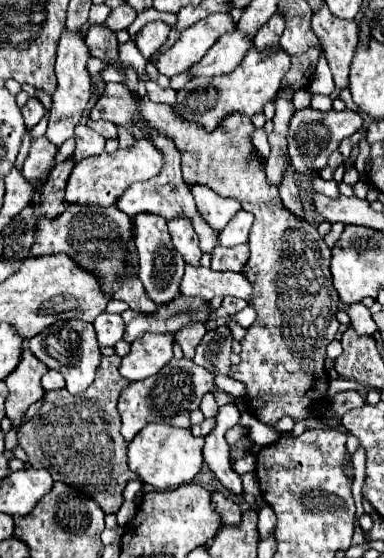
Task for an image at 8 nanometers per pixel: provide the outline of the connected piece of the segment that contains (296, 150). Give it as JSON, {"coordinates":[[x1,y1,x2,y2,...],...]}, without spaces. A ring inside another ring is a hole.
{"coordinates":[[311,107,297,111,291,119,291,129,289,129,289,135,287,135,289,157,291,157,295,171,309,173,311,167,323,169,327,165,327,155,337,151,339,143,343,139,351,137,353,133,357,133,361,129,361,125,363,125,361,115,355,113,355,111,349,111,349,109,345,109,341,113,337,113,337,111,321,113,321,111,315,111]]}

